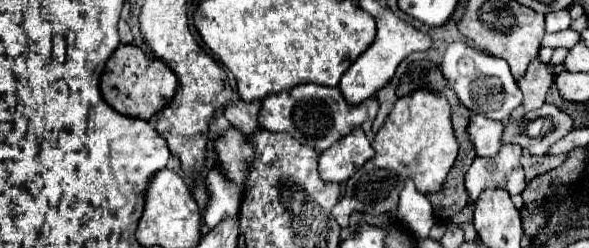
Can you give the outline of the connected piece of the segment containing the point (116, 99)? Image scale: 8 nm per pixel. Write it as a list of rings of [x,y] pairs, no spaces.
[[[120,45],[108,59],[100,79],[102,97],[110,107],[114,107],[122,115],[138,117],[146,121],[174,99],[176,87],[178,87],[176,75],[162,61],[148,57],[136,45]]]

